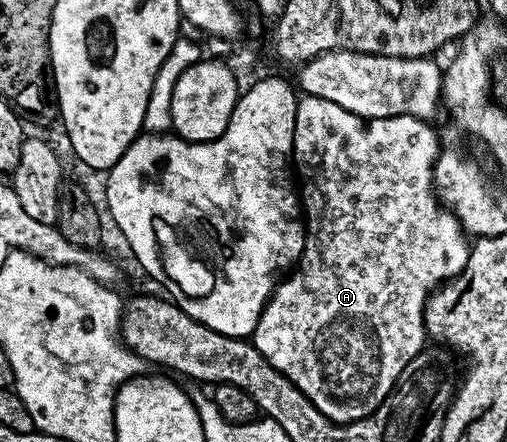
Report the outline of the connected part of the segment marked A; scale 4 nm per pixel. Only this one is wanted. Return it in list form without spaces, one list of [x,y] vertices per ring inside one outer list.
[[[304,95],[296,102],[292,161],[295,176],[299,180],[300,177],[304,180],[304,189],[302,185],[302,216],[306,222],[304,250],[295,268],[272,290],[272,297],[266,303],[250,340],[256,350],[275,369],[286,375],[286,379],[290,379],[290,383],[294,383],[294,387],[298,387],[298,391],[302,391],[302,395],[306,395],[306,399],[310,399],[310,403],[314,403],[314,407],[318,407],[318,411],[326,415],[326,419],[338,425],[349,425],[352,421],[370,417],[383,401],[392,396],[396,380],[402,375],[406,363],[410,363],[410,359],[417,357],[425,348],[424,304],[444,282],[456,277],[468,262],[469,238],[464,228],[460,226],[459,219],[450,210],[441,206],[432,183],[432,168],[436,166],[436,156],[440,154],[440,138],[437,130],[435,128],[432,130],[432,127],[429,122],[410,115],[386,119],[359,117],[346,111],[346,107],[338,107],[338,103],[330,103],[330,99]]]

